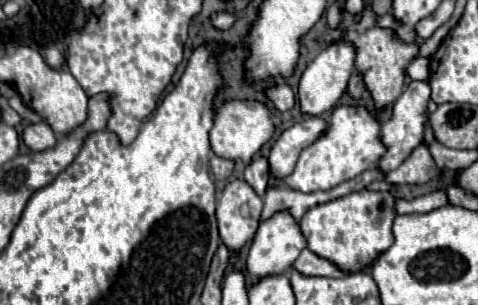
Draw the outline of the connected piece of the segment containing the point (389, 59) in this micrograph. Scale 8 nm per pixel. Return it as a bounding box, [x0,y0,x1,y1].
[355,27,419,109]

